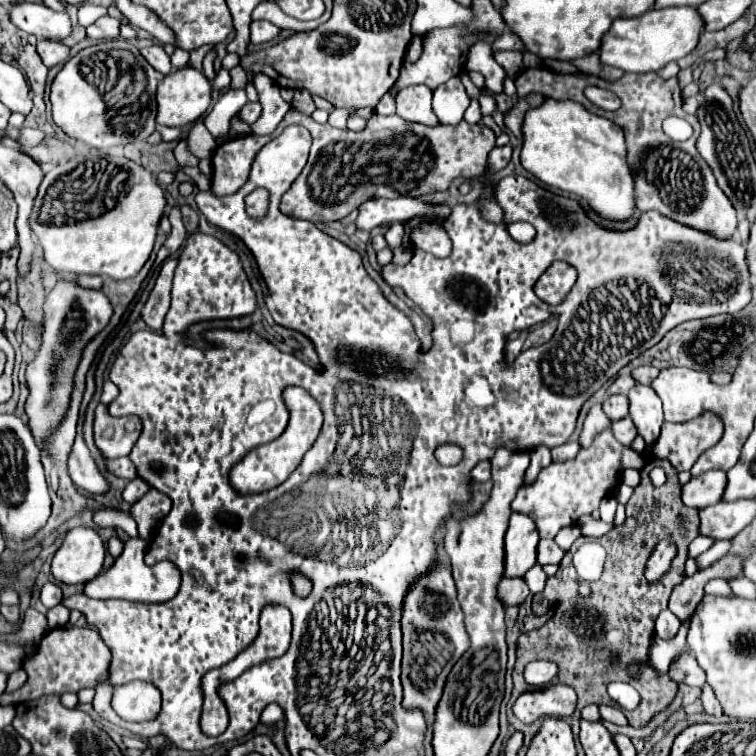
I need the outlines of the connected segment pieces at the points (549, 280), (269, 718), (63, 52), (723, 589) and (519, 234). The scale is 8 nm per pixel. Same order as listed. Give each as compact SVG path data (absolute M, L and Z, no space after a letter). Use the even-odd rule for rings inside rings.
M554 262L534 284L534 294L542 302L556 306L572 290L572 286L576 284L576 276L578 276L576 268L570 266L568 262Z
M270 704L270 706L262 712L260 722L264 722L264 724L274 724L274 722L278 722L278 720L282 720L282 718L284 718L284 710L282 710L278 704Z
M40 40L38 42L38 54L42 58L42 62L52 68L56 64L62 64L68 60L68 54L70 54L70 48L62 42L52 42L52 40Z
M710 580L710 582L706 584L704 592L706 592L706 594L714 594L714 596L734 596L734 592L730 590L728 582L724 582L724 580Z
M526 222L512 223L507 226L507 230L514 240L523 244L531 242L536 234L535 228Z

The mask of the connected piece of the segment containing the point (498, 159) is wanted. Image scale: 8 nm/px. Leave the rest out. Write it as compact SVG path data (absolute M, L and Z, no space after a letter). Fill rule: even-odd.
M506 144L506 146L496 146L490 156L488 156L488 172L492 170L502 170L508 162L510 162L510 156L512 156L512 146Z

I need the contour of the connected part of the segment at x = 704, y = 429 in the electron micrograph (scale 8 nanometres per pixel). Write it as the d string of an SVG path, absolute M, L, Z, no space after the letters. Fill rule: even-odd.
M702 414L684 424L666 422L652 454L654 458L668 458L678 472L690 470L698 456L720 440L722 432L724 424L716 414Z

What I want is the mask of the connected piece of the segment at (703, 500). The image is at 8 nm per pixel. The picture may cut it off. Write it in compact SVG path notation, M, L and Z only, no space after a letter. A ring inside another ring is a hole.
M708 470L702 476L692 478L682 488L682 502L686 506L694 506L694 508L718 504L722 500L724 488L726 488L726 472Z

